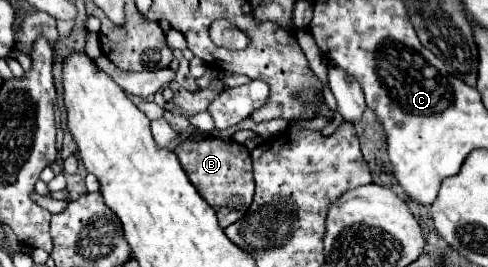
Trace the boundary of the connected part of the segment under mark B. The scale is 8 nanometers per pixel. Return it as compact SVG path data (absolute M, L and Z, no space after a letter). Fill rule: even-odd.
M209 136L199 142L183 142L179 148L175 148L175 154L179 156L181 166L187 172L191 184L217 212L217 220L221 228L227 228L229 224L237 222L249 210L255 182L251 170L251 154L243 144L239 146L233 140L221 140Z

